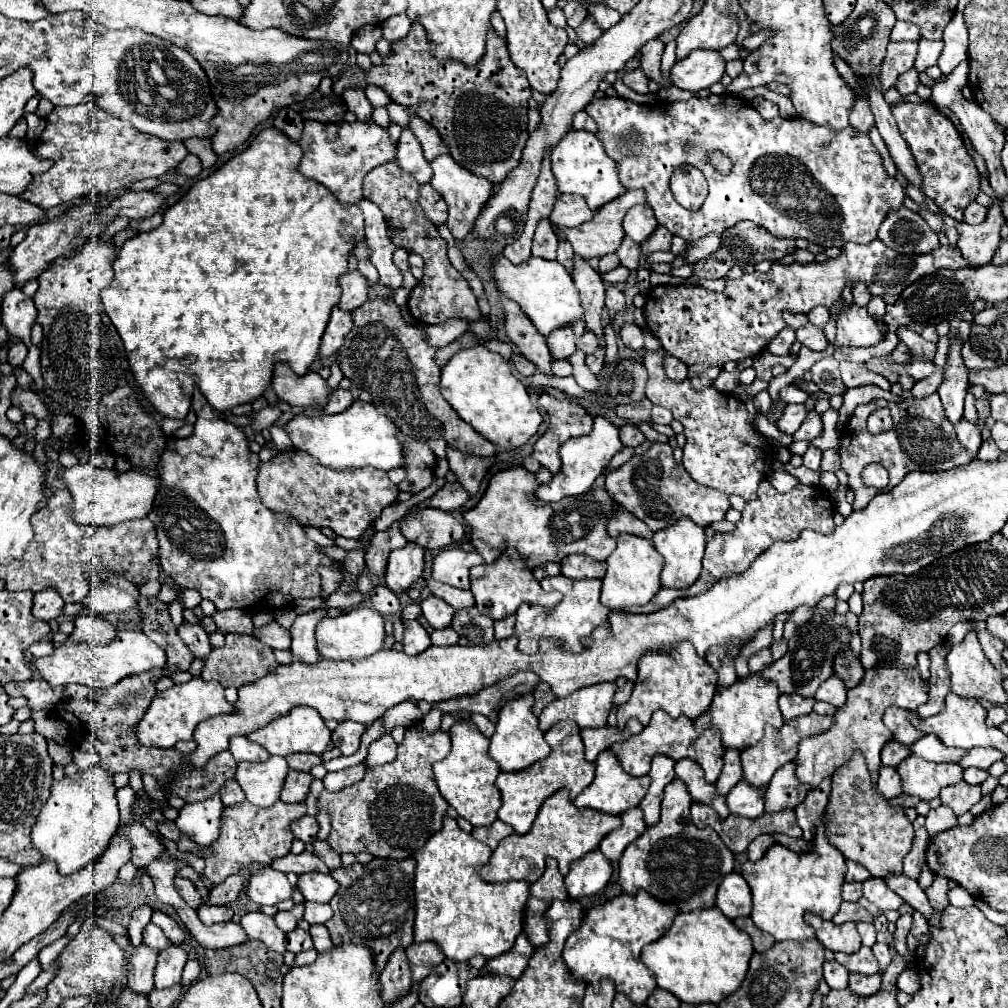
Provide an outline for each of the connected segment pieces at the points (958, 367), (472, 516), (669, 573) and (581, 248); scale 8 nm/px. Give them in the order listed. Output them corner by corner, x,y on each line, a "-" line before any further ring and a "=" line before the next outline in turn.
954,340
950,346
950,354
948,354
948,366
954,366
954,374
950,374
950,378
944,378
944,382
938,388
938,396
942,398
946,418
952,424
958,424
962,420
964,396
966,396
966,390
970,386
966,374
962,374
964,362
960,356
960,348
962,348
962,342
=
522,466
498,472
484,492
482,500
464,514
470,524
470,542
486,562
500,558
506,548
514,548
530,570
550,562
562,562
564,556
584,554
604,562
616,548
616,540
606,532
608,520
618,512
618,502
606,488
588,490
582,496
568,496
554,504
534,504
534,492
540,486
536,474
=
682,520
682,522
676,522
674,526
668,526
662,532
656,532
652,542
654,542
654,548
664,556
664,566
662,566
662,574
660,574
664,588
682,590
682,588
692,586
698,580
698,574
702,568
702,556
704,556
704,548
706,548
704,528
696,526
690,520
=
626,190
622,196
618,196
614,202
608,202
606,206
602,206
600,210
594,212
594,218
582,226
576,228
562,228
562,234
566,236
566,240
572,244
574,252
580,254
584,260
588,258
602,258
604,254
616,252
618,246
622,244
624,238
624,230
622,230
622,220
626,216
626,212
636,206
636,204
646,204
646,192
644,190

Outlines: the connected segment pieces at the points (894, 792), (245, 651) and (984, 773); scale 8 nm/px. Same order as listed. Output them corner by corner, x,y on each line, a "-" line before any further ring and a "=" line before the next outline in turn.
882,766
880,768
880,776
878,776
878,782
876,782
876,788
878,792
886,798
886,800
892,800
896,796
902,794
902,782
898,778
898,772
894,768
886,768
=
226,634
226,646
222,648
214,648
212,654
208,658
204,658
204,668
202,668
202,678
206,682
216,680
220,682
224,688
226,686
236,686
240,688
242,684
252,684
260,678
264,678
266,674
270,674
272,670
278,668
278,662
272,654
272,648
262,644
258,638
252,636
244,636
244,634
=
966,768
966,770
964,770
964,780
966,780
968,784
972,784
972,786
982,784
988,776
990,776
988,770
974,770
974,768

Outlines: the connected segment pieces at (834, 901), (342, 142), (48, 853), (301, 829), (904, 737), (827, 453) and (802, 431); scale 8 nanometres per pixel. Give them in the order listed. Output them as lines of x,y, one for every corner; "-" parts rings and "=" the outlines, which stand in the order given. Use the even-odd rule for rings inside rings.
824,818
818,820
818,832
814,842
816,850
808,854
796,854
782,844
774,844
758,862
746,860
742,864
742,876
748,882
752,890
752,922
762,930
774,936
776,942
782,940
794,940
804,942
814,938
814,928
804,922
804,914
812,912
820,916
822,920
832,920
832,916
838,912
842,898
840,888
844,884
846,874
846,858
840,854
838,848
834,848
826,840
824,832
=
306,120
302,138
298,140
304,156
300,160
300,174
326,186
340,202
358,204
362,200
362,178
378,164
394,160
396,144
390,142
388,132
374,122
338,122
324,124
=
94,764
76,778
64,776
64,780
54,782
52,794
32,826
32,842
44,862
56,862
58,872
68,876
100,858
108,850
118,826
120,814
112,776
=
304,816
292,822
292,834
294,838
302,840
302,842
314,842
316,834
318,834
318,822
314,816
=
888,708
886,714
884,714
884,724
886,728
892,732
894,740
898,740
900,744
904,746
910,746
912,742
916,742
918,738
922,738
924,734
914,728
908,720
908,710
902,710
902,708
=
830,448
823,451
822,454
822,470
830,470
830,472
838,472
840,466
840,450
838,448
=
812,410
812,412
808,414
808,418
802,422
802,426
798,428
798,432
794,434
794,440
808,440
808,442
812,442
814,438
820,436
820,432
822,432
822,420
820,420
820,416

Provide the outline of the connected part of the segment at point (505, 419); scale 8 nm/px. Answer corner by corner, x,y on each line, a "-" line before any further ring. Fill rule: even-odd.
484,346
460,350
442,368
442,396
476,432
500,448
526,444
542,424
540,410
530,402
524,384
512,374
506,360

